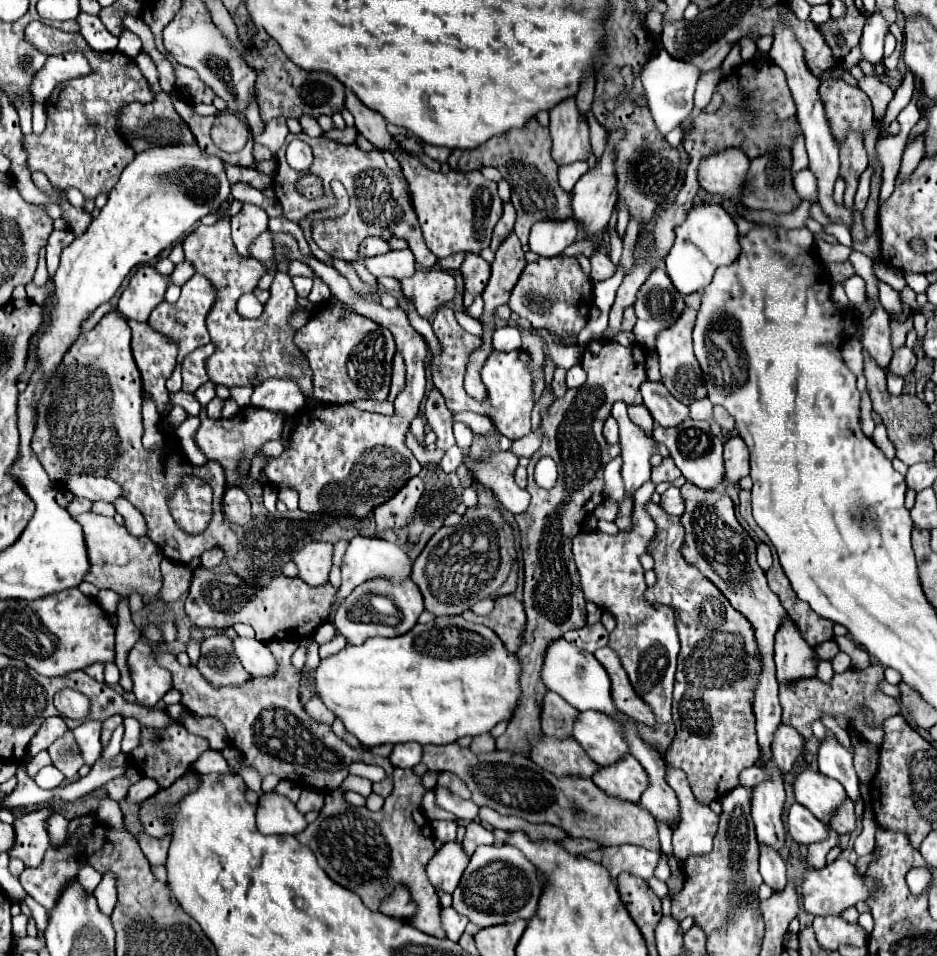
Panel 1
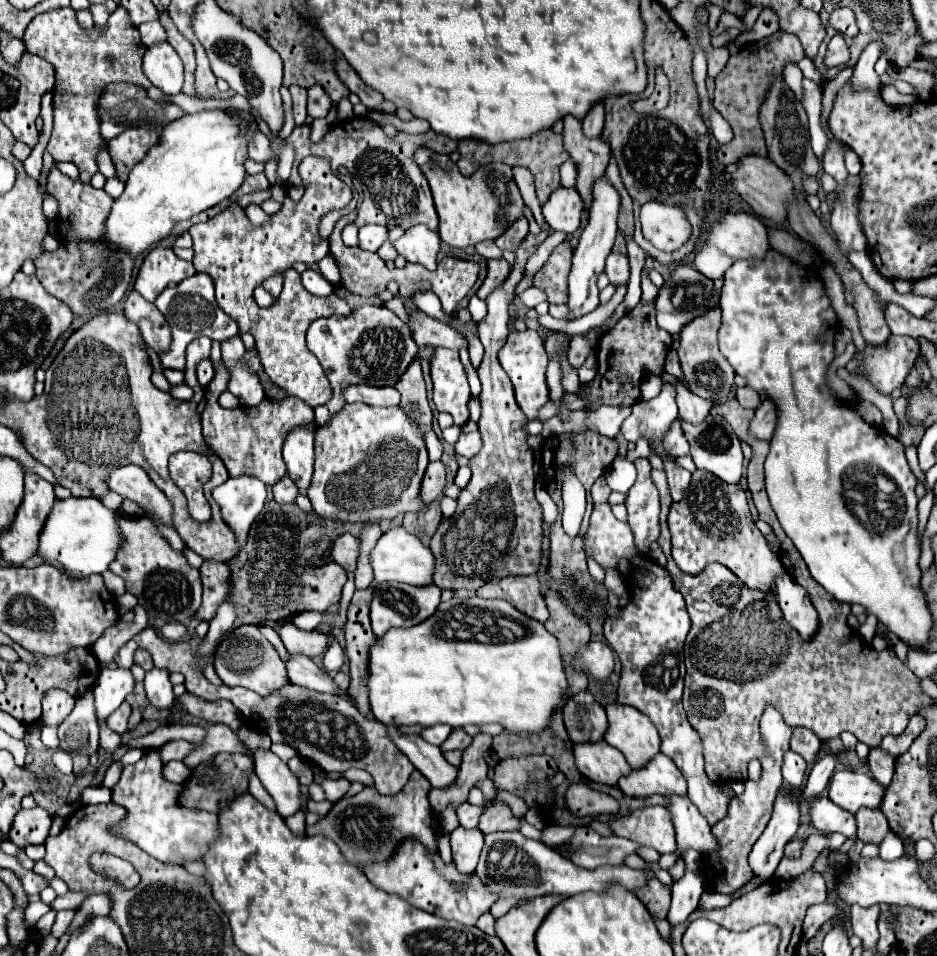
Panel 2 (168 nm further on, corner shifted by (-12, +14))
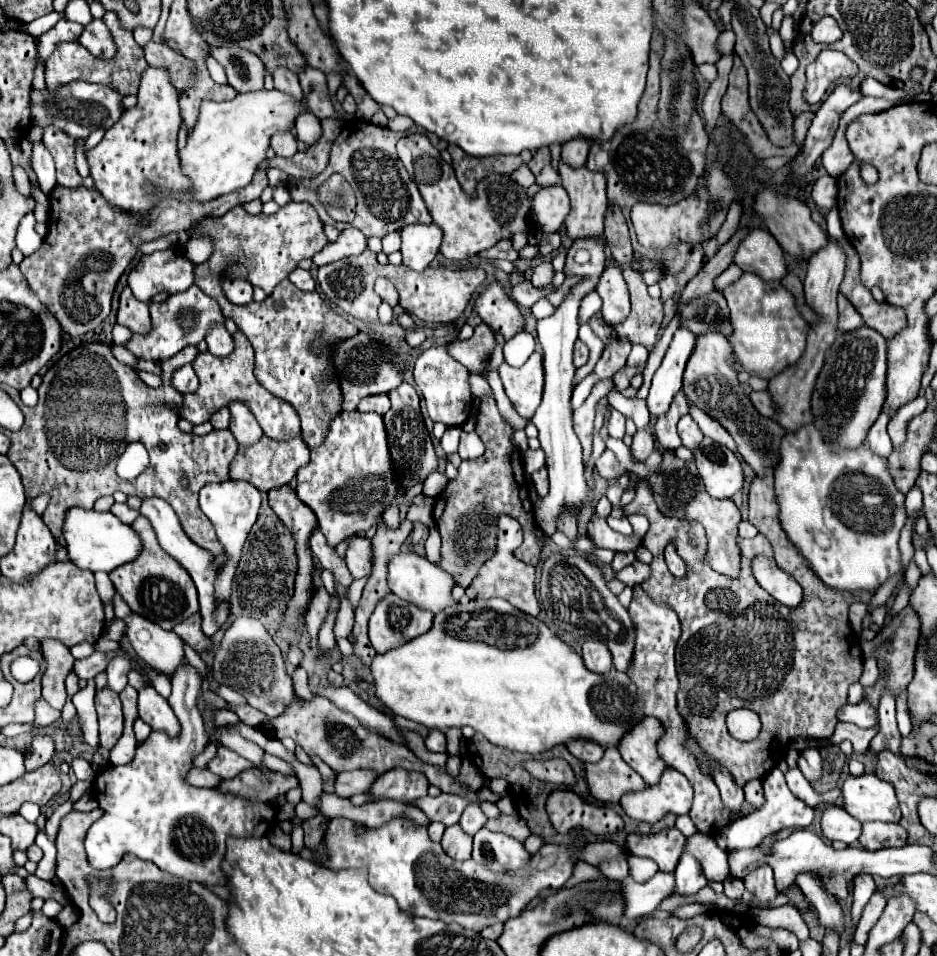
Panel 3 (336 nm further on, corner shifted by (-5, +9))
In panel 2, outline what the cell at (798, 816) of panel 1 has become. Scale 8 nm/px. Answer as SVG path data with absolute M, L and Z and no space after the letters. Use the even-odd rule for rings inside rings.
M827 796L813 798L809 812L811 812L811 824L821 832L841 832L849 838L857 830L853 814L833 804Z

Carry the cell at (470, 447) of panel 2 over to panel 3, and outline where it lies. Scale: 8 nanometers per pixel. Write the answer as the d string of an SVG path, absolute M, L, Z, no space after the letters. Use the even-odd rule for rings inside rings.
M462 433L460 437L460 449L458 449L462 459L474 459L484 453L484 443L476 433Z

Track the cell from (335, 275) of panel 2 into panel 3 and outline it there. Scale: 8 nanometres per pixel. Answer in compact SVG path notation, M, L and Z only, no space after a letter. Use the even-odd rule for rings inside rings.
M350 227L350 229L344 229L338 235L336 241L328 243L312 259L320 267L320 265L328 265L336 259L344 259L344 257L350 257L350 255L360 255L364 249L366 249L366 237L358 229Z

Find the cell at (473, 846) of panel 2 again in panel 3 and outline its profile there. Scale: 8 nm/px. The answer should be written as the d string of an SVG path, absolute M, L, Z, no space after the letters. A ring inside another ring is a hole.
M458 823L456 825L450 825L450 827L446 827L446 831L442 835L442 849L452 859L464 861L472 853L472 837L468 833L464 833Z

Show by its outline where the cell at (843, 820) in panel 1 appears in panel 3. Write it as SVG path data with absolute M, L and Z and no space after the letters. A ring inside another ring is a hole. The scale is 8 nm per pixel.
M880 821L876 823L864 823L860 843L868 851L878 851L884 847L902 847L906 845L908 833L900 825L884 825Z

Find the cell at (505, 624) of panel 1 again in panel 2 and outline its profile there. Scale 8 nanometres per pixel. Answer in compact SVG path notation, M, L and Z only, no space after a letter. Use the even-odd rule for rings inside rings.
M509 576L509 578L499 578L493 582L483 584L483 588L477 590L479 598L501 598L501 600L511 600L511 604L523 612L525 616L547 622L549 612L545 606L545 600L539 590L539 580L537 576Z

